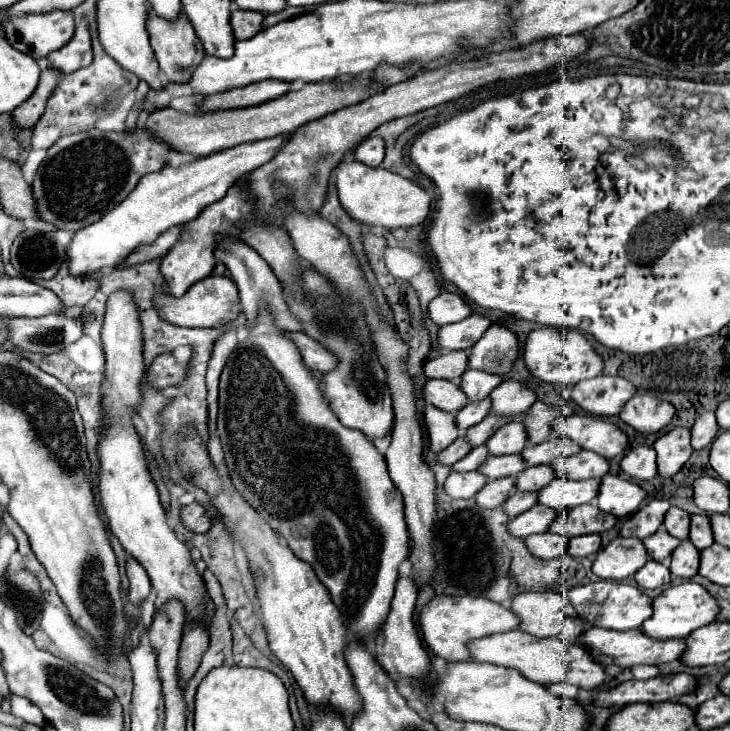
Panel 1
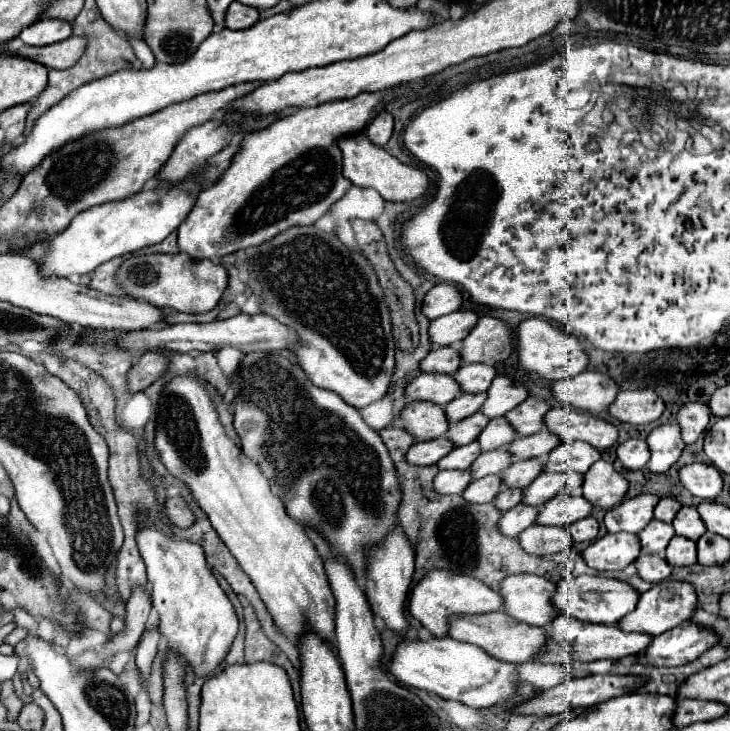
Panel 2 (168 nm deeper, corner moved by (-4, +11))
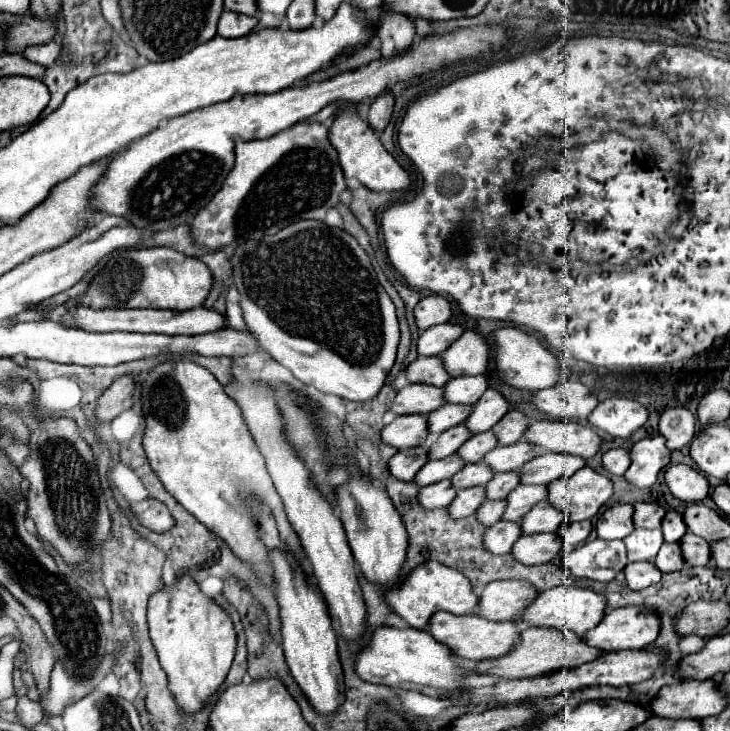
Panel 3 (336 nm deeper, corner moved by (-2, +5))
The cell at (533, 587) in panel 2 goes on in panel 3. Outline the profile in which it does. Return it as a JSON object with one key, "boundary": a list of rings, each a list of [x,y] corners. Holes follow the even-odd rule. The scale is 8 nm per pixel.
{"boundary":[[[491,581],[485,585],[477,615],[489,621],[515,621],[521,609],[525,609],[537,597],[537,589],[527,581]]]}

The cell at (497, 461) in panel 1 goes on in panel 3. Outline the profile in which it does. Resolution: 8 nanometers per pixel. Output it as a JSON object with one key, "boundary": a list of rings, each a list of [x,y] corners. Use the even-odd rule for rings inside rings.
{"boundary":[[[469,463],[463,467],[463,471],[451,477],[451,483],[455,489],[465,489],[475,485],[485,485],[491,477],[493,477],[493,471],[483,463]]]}

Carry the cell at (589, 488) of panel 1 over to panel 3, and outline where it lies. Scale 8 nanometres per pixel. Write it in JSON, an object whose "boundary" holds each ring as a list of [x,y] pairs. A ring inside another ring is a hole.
{"boundary":[[[519,485],[511,495],[507,495],[507,507],[503,513],[503,521],[519,523],[523,515],[539,501],[547,499],[547,487],[545,485]]]}

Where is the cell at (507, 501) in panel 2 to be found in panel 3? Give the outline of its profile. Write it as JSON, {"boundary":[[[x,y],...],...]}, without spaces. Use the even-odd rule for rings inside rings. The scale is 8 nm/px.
{"boundary":[[[485,501],[477,511],[477,519],[479,519],[479,523],[491,527],[493,523],[497,523],[501,519],[503,511],[505,511],[505,501]]]}

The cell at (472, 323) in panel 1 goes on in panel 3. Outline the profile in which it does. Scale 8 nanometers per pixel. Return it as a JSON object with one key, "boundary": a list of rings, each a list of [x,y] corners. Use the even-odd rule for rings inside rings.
{"boundary":[[[451,323],[429,327],[427,331],[421,333],[417,341],[417,353],[419,355],[441,355],[455,339],[459,339],[461,333],[463,333],[463,327],[451,325]]]}

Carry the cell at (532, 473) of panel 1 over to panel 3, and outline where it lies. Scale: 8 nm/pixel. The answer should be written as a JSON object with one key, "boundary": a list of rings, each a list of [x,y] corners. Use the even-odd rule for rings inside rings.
{"boundary":[[[517,471],[497,473],[485,485],[485,495],[487,495],[487,499],[505,499],[517,485],[519,485],[519,473]]]}

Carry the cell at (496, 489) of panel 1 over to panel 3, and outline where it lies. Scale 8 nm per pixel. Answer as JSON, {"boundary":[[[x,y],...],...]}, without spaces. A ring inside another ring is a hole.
{"boundary":[[[469,487],[469,489],[459,489],[455,501],[447,507],[451,519],[463,519],[473,515],[481,503],[485,501],[485,487]]]}

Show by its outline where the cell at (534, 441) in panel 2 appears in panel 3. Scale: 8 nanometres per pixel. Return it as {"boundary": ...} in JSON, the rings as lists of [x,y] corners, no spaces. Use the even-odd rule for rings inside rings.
{"boundary":[[[519,441],[515,445],[497,445],[491,449],[485,457],[483,463],[491,467],[493,473],[505,473],[505,471],[517,471],[521,469],[527,461],[537,457],[541,453],[541,447],[535,447],[527,441]]]}

